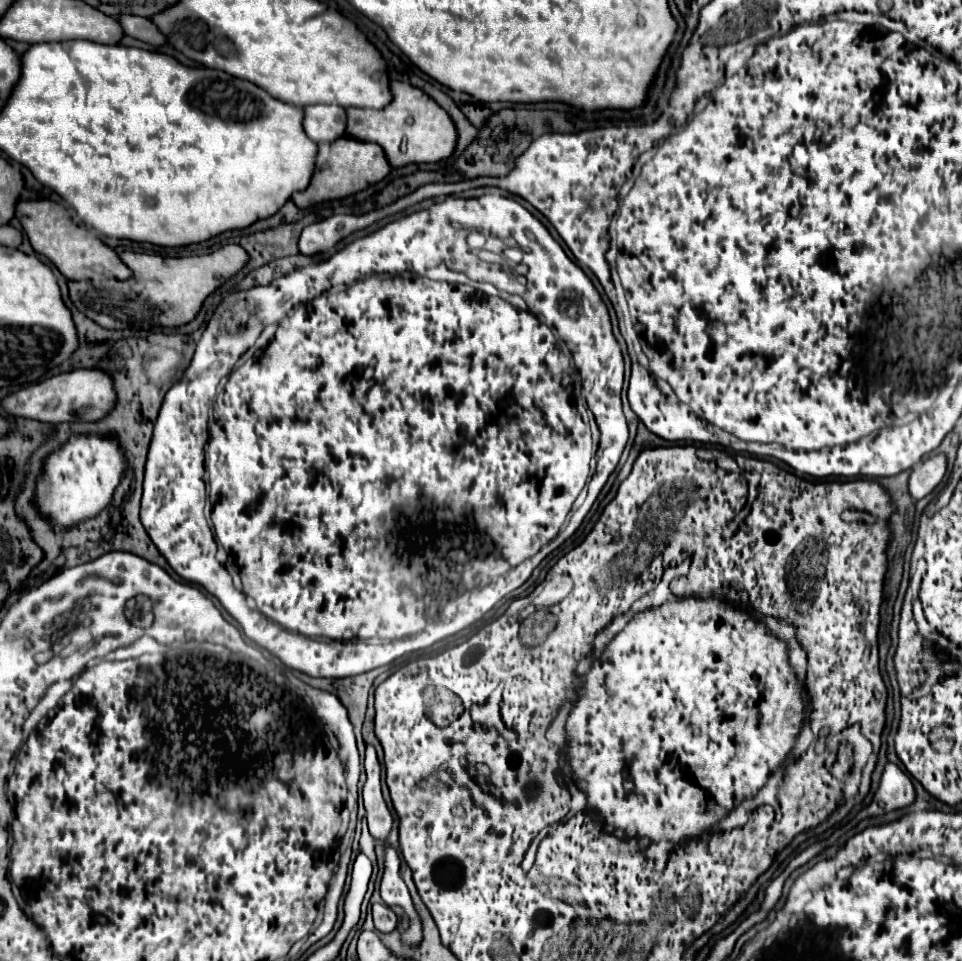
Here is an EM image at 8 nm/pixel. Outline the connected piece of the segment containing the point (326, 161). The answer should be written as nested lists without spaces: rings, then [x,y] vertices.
[[[340,136],[334,142],[320,142],[312,180],[306,190],[292,194],[292,202],[298,208],[308,208],[310,204],[318,204],[324,200],[344,198],[348,194],[364,190],[368,184],[382,180],[388,172],[390,172],[390,164],[384,156],[384,150],[372,142],[360,142],[346,136]]]

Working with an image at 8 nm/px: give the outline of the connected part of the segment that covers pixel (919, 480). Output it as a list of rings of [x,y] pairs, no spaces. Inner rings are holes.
[[[938,454],[934,458],[928,458],[924,462],[920,462],[908,480],[908,492],[914,500],[922,500],[924,496],[928,496],[944,478],[946,474],[946,456]]]

